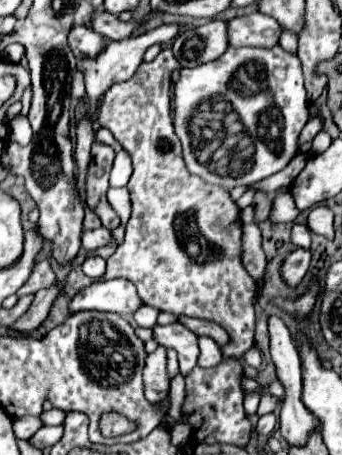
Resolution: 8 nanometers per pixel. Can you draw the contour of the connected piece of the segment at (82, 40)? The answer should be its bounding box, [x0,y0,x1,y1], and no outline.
[69,25,101,57]

